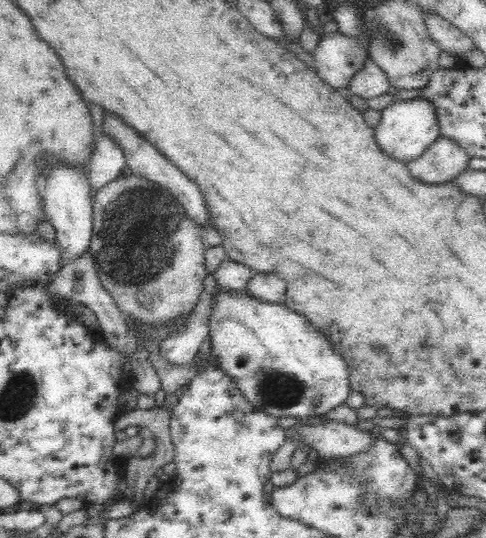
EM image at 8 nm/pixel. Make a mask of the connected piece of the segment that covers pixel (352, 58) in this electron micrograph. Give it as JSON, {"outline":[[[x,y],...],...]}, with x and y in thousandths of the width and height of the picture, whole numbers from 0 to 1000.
{"outline":[[[681,63],[656,76],[642,102],[648,110],[646,134],[656,147],[681,165],[704,169],[751,123],[757,97],[733,71]]]}

